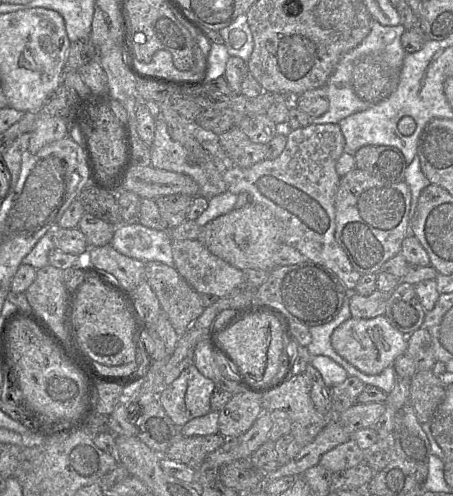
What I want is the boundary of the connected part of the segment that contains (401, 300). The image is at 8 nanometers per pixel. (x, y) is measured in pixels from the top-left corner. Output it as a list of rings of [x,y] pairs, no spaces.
[[[400,281],[389,295],[383,316],[395,329],[410,335],[422,326],[425,315],[414,285]]]

